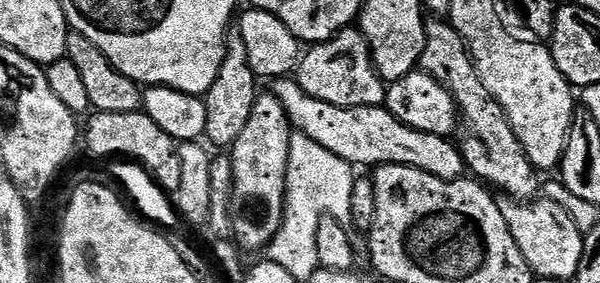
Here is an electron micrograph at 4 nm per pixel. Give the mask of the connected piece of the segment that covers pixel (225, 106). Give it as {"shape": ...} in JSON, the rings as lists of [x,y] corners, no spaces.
{"shape":[[[237,29],[227,31],[226,52],[224,61],[220,65],[220,73],[216,73],[216,81],[212,81],[212,85],[204,96],[208,109],[208,125],[204,139],[211,148],[229,149],[233,147],[244,125],[248,125],[252,105],[258,100],[260,88],[257,85],[259,86],[252,65],[248,65],[248,49],[244,49],[244,37]]]}

